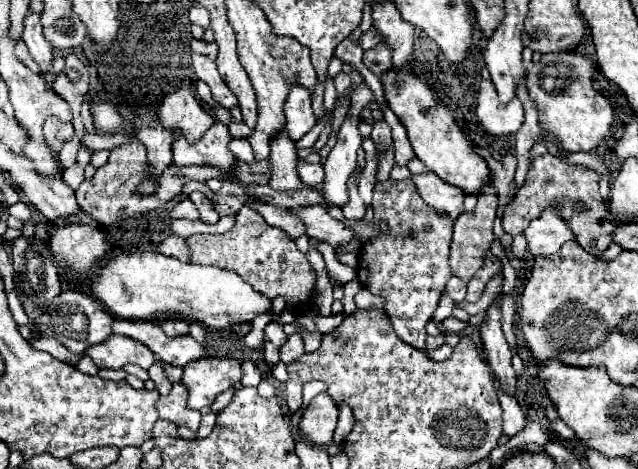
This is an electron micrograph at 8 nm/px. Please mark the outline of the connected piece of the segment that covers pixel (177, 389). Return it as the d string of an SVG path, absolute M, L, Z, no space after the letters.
M182 381L172 383L172 391L156 401L156 409L160 413L160 419L168 419L172 423L186 425L188 429L196 431L200 425L200 411L192 411L186 405L188 399L188 389L184 387Z

